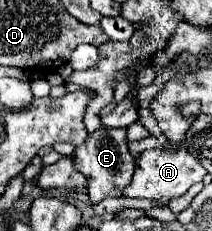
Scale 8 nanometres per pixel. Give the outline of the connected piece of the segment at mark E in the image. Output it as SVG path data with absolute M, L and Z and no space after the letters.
M100 127L96 133L90 133L86 141L76 149L74 163L80 171L84 171L88 179L88 195L90 201L96 205L106 197L122 197L122 191L128 187L134 175L134 157L128 153L128 139L126 129L106 129Z

